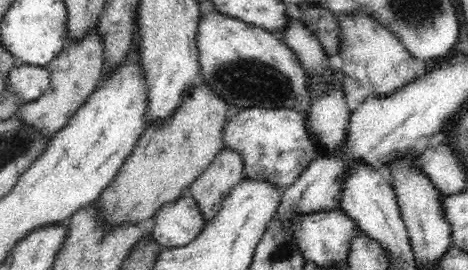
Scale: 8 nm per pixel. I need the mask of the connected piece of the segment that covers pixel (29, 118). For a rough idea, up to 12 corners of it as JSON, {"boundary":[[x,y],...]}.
{"boundary":[[96,29],[46,65],[49,88],[16,117],[52,139],[100,83]]}

